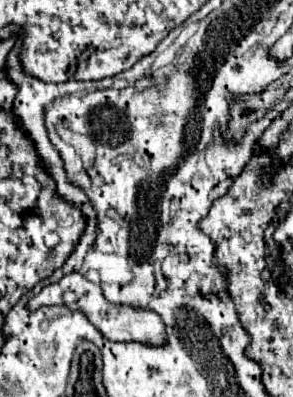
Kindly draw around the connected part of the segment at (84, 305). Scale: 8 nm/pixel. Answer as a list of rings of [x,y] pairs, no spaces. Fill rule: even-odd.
[[[69,273],[59,283],[43,287],[41,293],[29,301],[29,309],[35,311],[41,305],[55,305],[55,303],[83,311],[89,317],[89,321],[103,333],[103,337],[107,337],[111,341],[135,341],[135,343],[145,343],[145,345],[167,345],[165,325],[155,311],[149,311],[143,307],[133,307],[133,305],[109,303],[103,297],[101,287],[87,281],[81,273]]]

